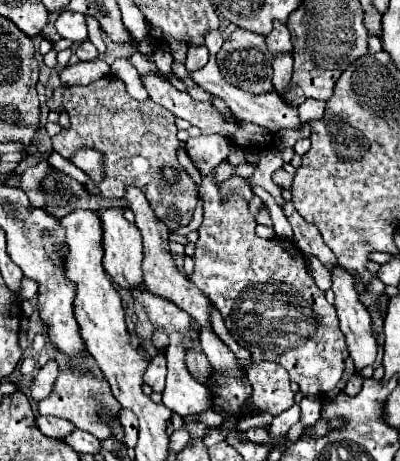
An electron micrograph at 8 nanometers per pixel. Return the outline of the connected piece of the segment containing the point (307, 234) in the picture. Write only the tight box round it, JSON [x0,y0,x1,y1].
[284,201,340,271]

